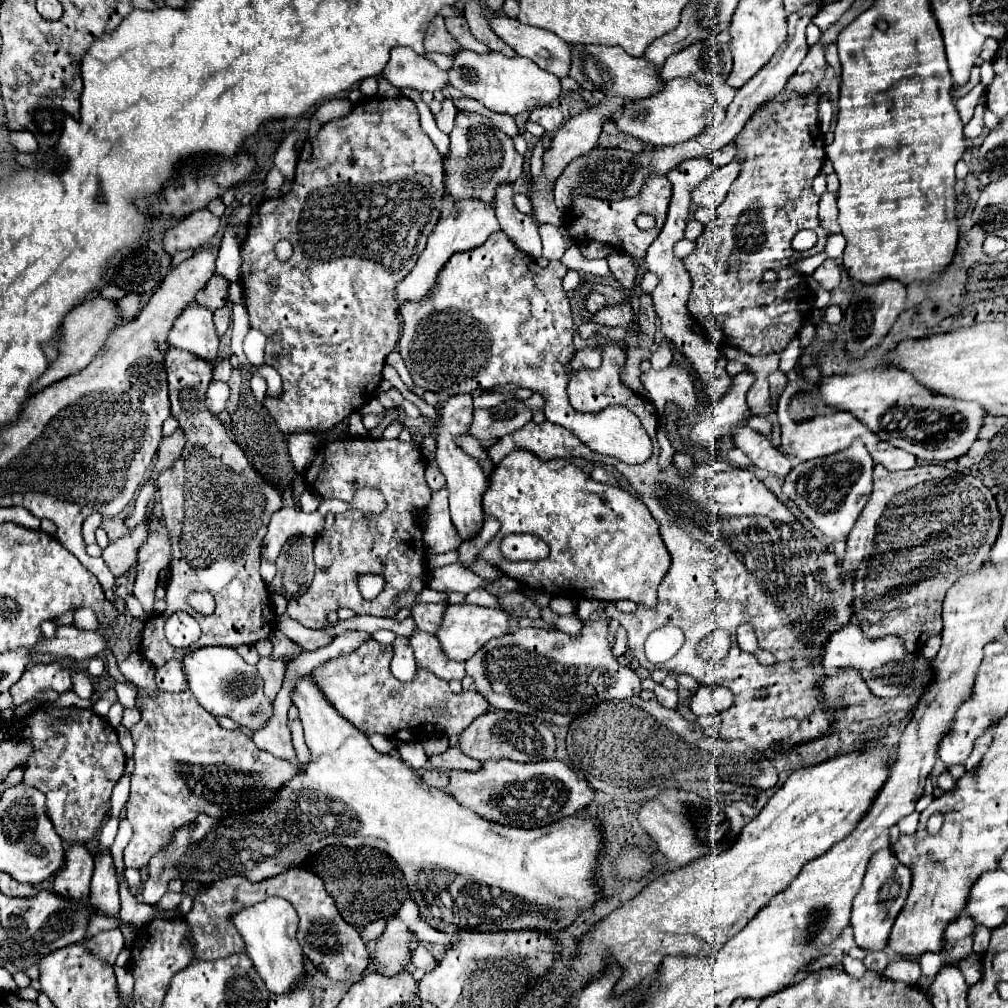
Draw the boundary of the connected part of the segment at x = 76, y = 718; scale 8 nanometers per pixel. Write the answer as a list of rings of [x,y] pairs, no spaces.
[[[45,705],[37,711],[33,711],[25,719],[23,727],[25,739],[33,743],[35,751],[25,761],[25,777],[23,781],[41,789],[47,797],[47,815],[55,825],[55,831],[61,835],[65,843],[79,841],[87,843],[95,837],[95,833],[101,829],[101,819],[109,811],[109,797],[111,789],[119,781],[119,777],[125,771],[125,753],[119,747],[115,729],[99,715],[95,715],[91,709],[77,709],[77,707],[51,707]]]

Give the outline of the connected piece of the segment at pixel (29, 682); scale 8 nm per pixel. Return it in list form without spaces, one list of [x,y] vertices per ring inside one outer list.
[[[59,663],[37,665],[23,673],[11,688],[9,693],[13,697],[15,706],[27,700],[35,699],[39,693],[53,689],[57,693],[65,693],[71,689],[71,673],[63,669]]]

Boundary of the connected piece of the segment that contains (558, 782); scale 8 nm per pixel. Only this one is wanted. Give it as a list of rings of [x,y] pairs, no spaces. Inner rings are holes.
[[[499,759],[499,761],[483,761],[481,769],[477,771],[449,771],[449,783],[445,787],[445,793],[455,797],[455,801],[477,813],[479,817],[501,823],[507,827],[523,827],[523,829],[535,829],[541,825],[551,825],[563,817],[579,813],[583,807],[587,807],[593,801],[593,791],[587,785],[585,779],[579,779],[577,773],[565,765],[559,759],[547,759],[537,763],[517,763],[511,759]]]

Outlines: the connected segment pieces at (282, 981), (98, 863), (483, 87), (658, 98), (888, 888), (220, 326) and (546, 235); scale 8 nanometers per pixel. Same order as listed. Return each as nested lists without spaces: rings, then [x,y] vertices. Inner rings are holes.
[[[269,897],[269,899],[261,901],[261,903],[255,903],[251,907],[245,907],[241,911],[237,911],[233,915],[233,923],[235,923],[239,935],[243,937],[245,951],[251,957],[251,961],[255,965],[255,971],[263,977],[267,989],[271,993],[277,993],[277,995],[281,995],[285,989],[291,989],[297,983],[297,979],[301,977],[301,973],[303,973],[303,951],[301,951],[301,945],[297,943],[297,937],[295,937],[299,919],[297,919],[297,913],[295,913],[293,905],[289,901],[285,901],[283,897]]]
[[[109,849],[95,851],[95,871],[91,879],[93,903],[101,907],[101,913],[117,915],[119,911],[119,893],[117,893],[117,871]]]
[[[459,49],[453,55],[453,65],[455,65],[455,81],[449,81],[449,83],[455,89],[459,89],[463,95],[477,99],[489,111],[495,111],[495,113],[519,115],[535,107],[551,105],[561,93],[559,77],[541,69],[537,63],[521,55],[505,57],[497,51],[479,55],[467,49]]]
[[[673,79],[665,83],[661,91],[657,91],[651,97],[637,99],[627,103],[615,119],[617,131],[623,131],[629,137],[635,137],[647,145],[653,147],[665,147],[665,145],[679,145],[695,135],[699,135],[707,123],[705,111],[713,105],[713,91],[699,85],[693,79]]]
[[[881,849],[873,855],[869,861],[863,887],[853,899],[853,909],[851,909],[851,929],[855,935],[855,943],[861,949],[877,951],[885,949],[891,925],[895,917],[899,915],[907,895],[911,889],[911,871],[907,865],[901,865],[899,859],[893,855],[891,849]]]
[[[221,307],[213,313],[213,319],[215,319],[215,331],[219,337],[225,335],[227,327],[229,327],[229,321],[231,321],[231,309],[229,307]]]
[[[543,223],[539,226],[539,235],[543,239],[543,257],[547,257],[549,261],[561,259],[563,253],[567,251],[567,245],[561,235],[560,227]]]

